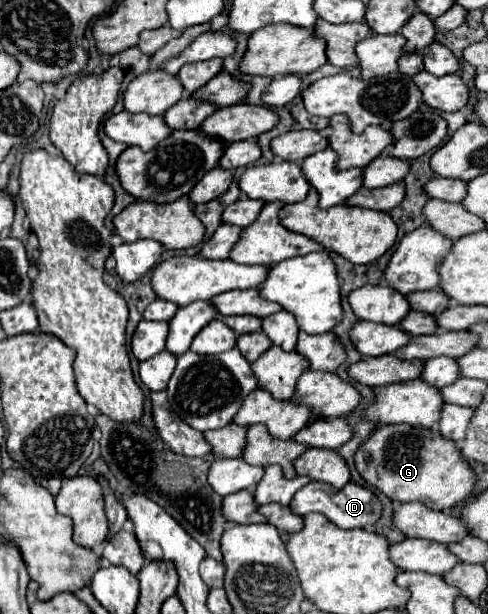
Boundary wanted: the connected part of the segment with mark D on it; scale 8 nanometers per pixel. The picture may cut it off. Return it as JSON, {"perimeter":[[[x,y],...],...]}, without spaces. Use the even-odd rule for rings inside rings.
{"perimeter":[[[310,482],[304,488],[300,488],[298,494],[292,498],[290,510],[294,514],[298,514],[298,516],[306,516],[310,512],[324,514],[328,520],[332,520],[340,528],[366,528],[366,530],[374,530],[376,522],[382,516],[382,502],[378,500],[378,496],[370,488],[354,484],[354,482],[348,482],[340,490],[330,488],[330,484]]]}

